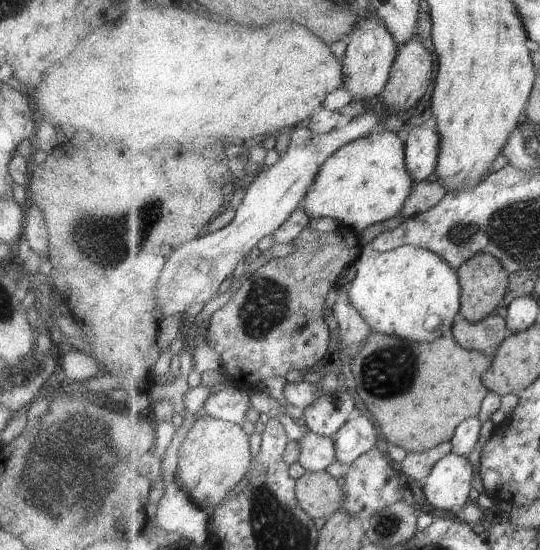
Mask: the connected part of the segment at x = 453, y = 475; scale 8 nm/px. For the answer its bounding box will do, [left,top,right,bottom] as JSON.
[422,454,474,512]

